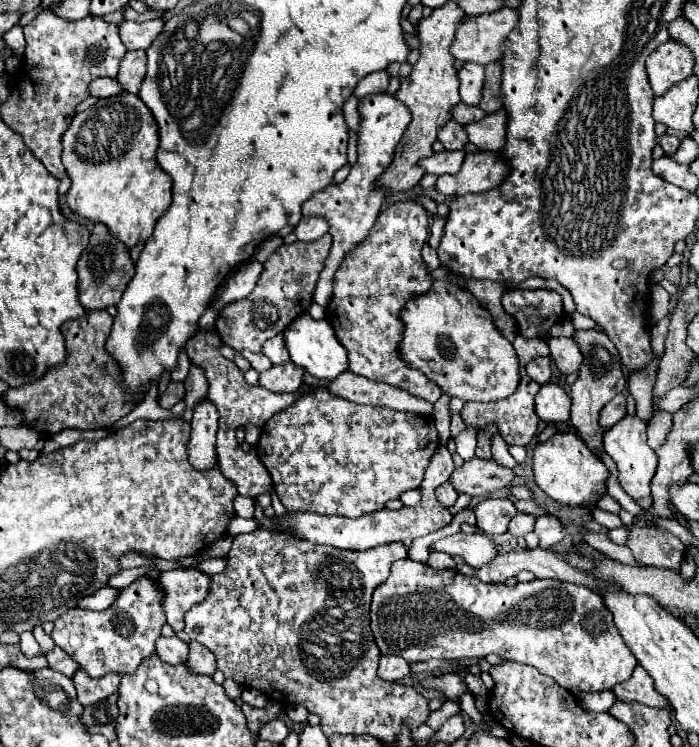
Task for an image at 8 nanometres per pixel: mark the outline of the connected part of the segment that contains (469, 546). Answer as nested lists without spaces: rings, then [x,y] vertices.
[[[465,533],[451,535],[447,539],[433,543],[433,549],[449,553],[449,555],[461,555],[465,563],[469,563],[475,569],[489,565],[497,557],[497,547],[493,539],[489,539],[487,535],[477,535],[477,533],[475,535],[465,535]]]

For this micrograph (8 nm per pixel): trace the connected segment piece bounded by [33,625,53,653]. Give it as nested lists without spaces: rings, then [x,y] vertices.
[[[37,625],[37,627],[33,629],[33,635],[35,635],[35,639],[37,639],[37,643],[39,643],[39,647],[41,647],[43,653],[49,653],[49,651],[53,649],[53,639],[43,631],[41,625]]]

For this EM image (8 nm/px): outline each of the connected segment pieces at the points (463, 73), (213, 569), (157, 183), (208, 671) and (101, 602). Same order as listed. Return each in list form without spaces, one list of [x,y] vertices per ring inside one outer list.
[[[465,63],[459,69],[459,95],[465,105],[477,105],[481,101],[481,87],[485,85],[485,67],[477,63]]]
[[[209,557],[209,559],[203,559],[197,565],[197,569],[205,571],[207,575],[213,575],[213,573],[221,573],[225,569],[225,565],[227,565],[227,561],[223,557]]]
[[[121,93],[99,99],[91,109],[77,113],[63,135],[63,165],[73,181],[67,193],[69,207],[75,209],[85,221],[105,223],[113,237],[123,241],[127,247],[133,247],[139,241],[147,241],[157,219],[171,205],[171,177],[157,163],[159,133],[155,123],[157,121],[153,119],[153,113],[149,107],[145,107],[145,103],[141,103],[137,95]]]
[[[191,641],[189,647],[191,647],[191,653],[189,653],[187,665],[191,667],[191,671],[201,675],[213,675],[217,671],[215,655],[207,647],[201,647],[201,643],[197,641]]]
[[[103,587],[95,595],[81,599],[79,607],[91,609],[91,611],[105,611],[105,609],[109,609],[113,605],[113,601],[117,599],[117,595],[119,595],[119,589],[115,589],[115,587]]]

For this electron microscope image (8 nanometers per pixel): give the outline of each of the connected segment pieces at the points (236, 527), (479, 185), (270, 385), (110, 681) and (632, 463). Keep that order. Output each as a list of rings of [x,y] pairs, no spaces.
[[[237,517],[237,521],[235,521],[235,523],[231,523],[229,531],[231,531],[231,535],[249,533],[249,531],[253,531],[257,525],[259,525],[259,523],[257,523],[255,519],[241,519],[241,517]]]
[[[477,151],[467,155],[461,171],[455,175],[441,175],[435,183],[437,191],[445,195],[467,195],[495,189],[507,179],[511,167],[499,151]]]
[[[285,363],[285,365],[275,365],[269,371],[259,375],[259,383],[275,393],[289,393],[295,391],[303,383],[303,369],[297,367],[295,363]]]
[[[79,669],[73,677],[79,703],[93,705],[97,701],[103,701],[105,697],[109,697],[117,691],[119,679],[121,679],[121,675],[105,675],[101,679],[89,679],[89,675],[85,675],[85,671]]]
[[[625,415],[619,423],[615,423],[609,431],[605,431],[603,447],[609,453],[609,457],[617,463],[619,469],[619,483],[627,495],[631,495],[635,501],[651,495],[651,479],[657,471],[657,455],[647,445],[647,431],[645,421],[641,421],[637,415]]]

